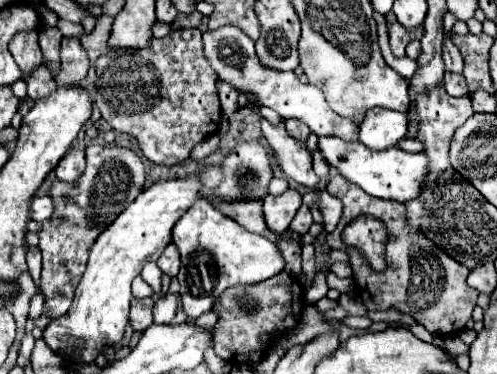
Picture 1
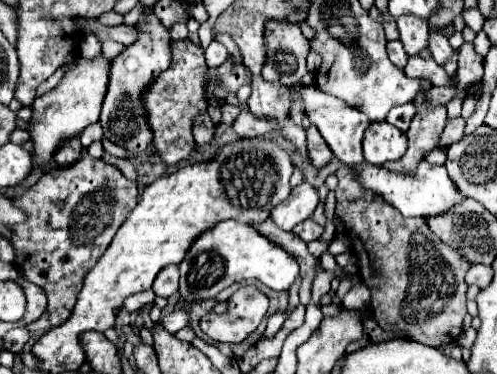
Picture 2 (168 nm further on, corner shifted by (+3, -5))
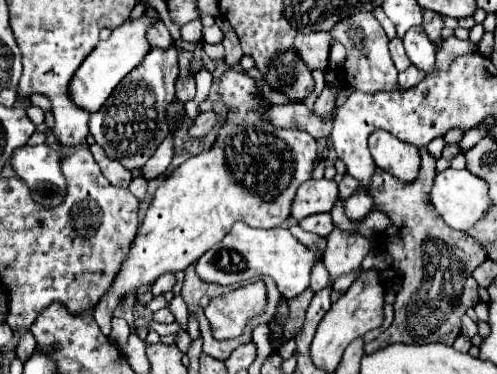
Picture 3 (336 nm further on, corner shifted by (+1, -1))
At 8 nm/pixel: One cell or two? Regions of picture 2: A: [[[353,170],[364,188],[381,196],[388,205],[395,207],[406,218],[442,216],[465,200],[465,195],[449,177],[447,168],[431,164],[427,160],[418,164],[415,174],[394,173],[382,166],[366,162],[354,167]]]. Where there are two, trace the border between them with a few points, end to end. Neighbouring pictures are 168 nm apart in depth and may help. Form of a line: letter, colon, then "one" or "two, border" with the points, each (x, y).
A: one

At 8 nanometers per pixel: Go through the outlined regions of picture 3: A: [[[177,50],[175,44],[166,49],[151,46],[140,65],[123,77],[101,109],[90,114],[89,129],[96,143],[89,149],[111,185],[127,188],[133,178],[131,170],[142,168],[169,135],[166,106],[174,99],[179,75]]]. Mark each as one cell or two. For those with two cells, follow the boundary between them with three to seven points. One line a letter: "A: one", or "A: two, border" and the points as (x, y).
A: two, border (96, 143), (109, 156), (116, 158), (130, 170)

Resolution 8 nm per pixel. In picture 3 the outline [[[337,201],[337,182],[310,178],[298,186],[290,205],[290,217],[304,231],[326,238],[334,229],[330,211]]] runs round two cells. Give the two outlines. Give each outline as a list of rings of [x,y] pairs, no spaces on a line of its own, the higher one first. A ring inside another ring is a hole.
[[[310,178],[298,186],[290,205],[290,217],[301,221],[316,213],[330,213],[337,201],[337,182],[326,178]]]
[[[316,213],[313,216],[305,217],[305,220],[298,221],[298,225],[304,231],[322,238],[326,238],[334,229],[330,213]]]

